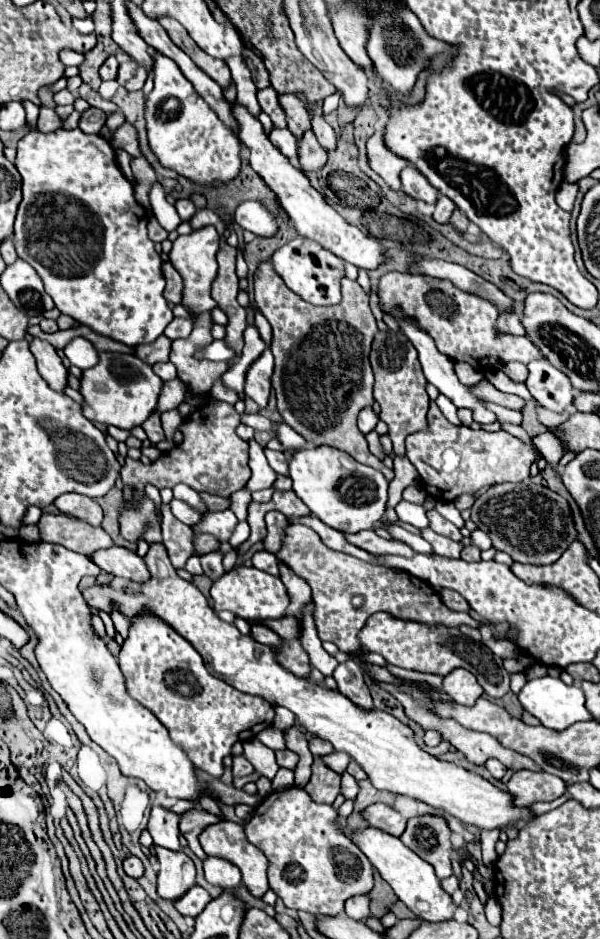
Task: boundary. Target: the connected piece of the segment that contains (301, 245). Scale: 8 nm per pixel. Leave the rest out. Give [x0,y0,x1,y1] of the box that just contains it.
[272,238,344,306]

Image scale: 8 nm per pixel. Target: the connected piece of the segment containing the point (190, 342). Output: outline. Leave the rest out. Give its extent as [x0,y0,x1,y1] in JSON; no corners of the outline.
[170,314,228,396]

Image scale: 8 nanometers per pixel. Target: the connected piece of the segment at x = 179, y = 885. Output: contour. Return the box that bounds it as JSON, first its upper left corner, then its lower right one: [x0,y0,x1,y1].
[154,846,196,900]

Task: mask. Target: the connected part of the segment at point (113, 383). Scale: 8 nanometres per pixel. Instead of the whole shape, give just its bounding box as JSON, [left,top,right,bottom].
[80,352,162,430]

